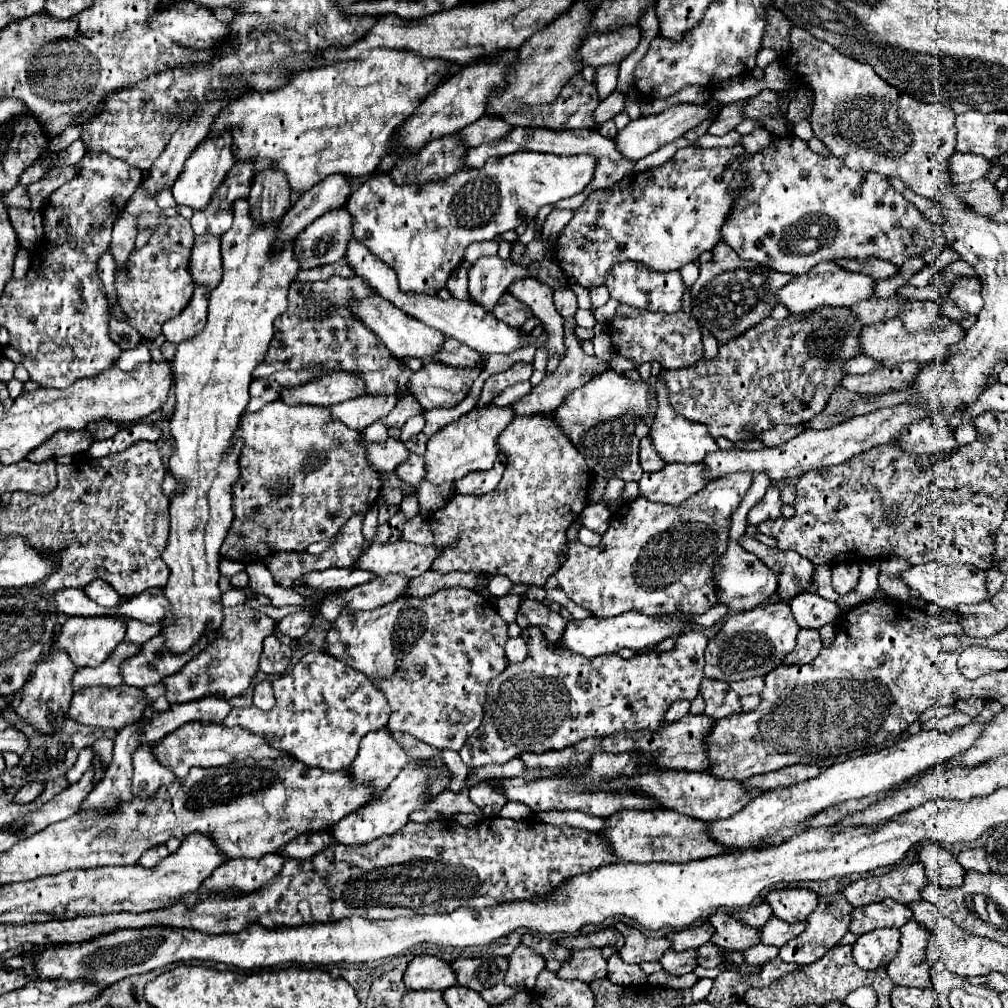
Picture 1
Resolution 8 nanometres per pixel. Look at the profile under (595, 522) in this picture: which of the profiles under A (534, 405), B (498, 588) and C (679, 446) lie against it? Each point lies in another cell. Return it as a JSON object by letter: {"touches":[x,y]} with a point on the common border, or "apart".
{"A":"apart","B":"apart","C":"apart"}

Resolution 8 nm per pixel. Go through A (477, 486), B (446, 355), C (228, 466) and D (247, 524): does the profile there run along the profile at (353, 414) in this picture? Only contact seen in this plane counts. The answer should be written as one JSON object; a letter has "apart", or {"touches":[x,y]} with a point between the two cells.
{"A":"apart","B":"apart","C":"apart","D":{"touches":[343,421]}}

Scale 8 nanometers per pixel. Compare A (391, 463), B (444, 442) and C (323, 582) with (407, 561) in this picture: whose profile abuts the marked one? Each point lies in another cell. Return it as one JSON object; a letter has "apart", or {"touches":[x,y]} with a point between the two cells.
{"A":"apart","B":"apart","C":{"touches":[366,569]}}

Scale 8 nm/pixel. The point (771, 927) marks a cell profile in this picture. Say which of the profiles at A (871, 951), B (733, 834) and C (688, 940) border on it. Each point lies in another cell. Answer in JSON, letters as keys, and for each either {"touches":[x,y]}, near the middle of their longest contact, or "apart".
{"A":"apart","B":"apart","C":"apart"}

